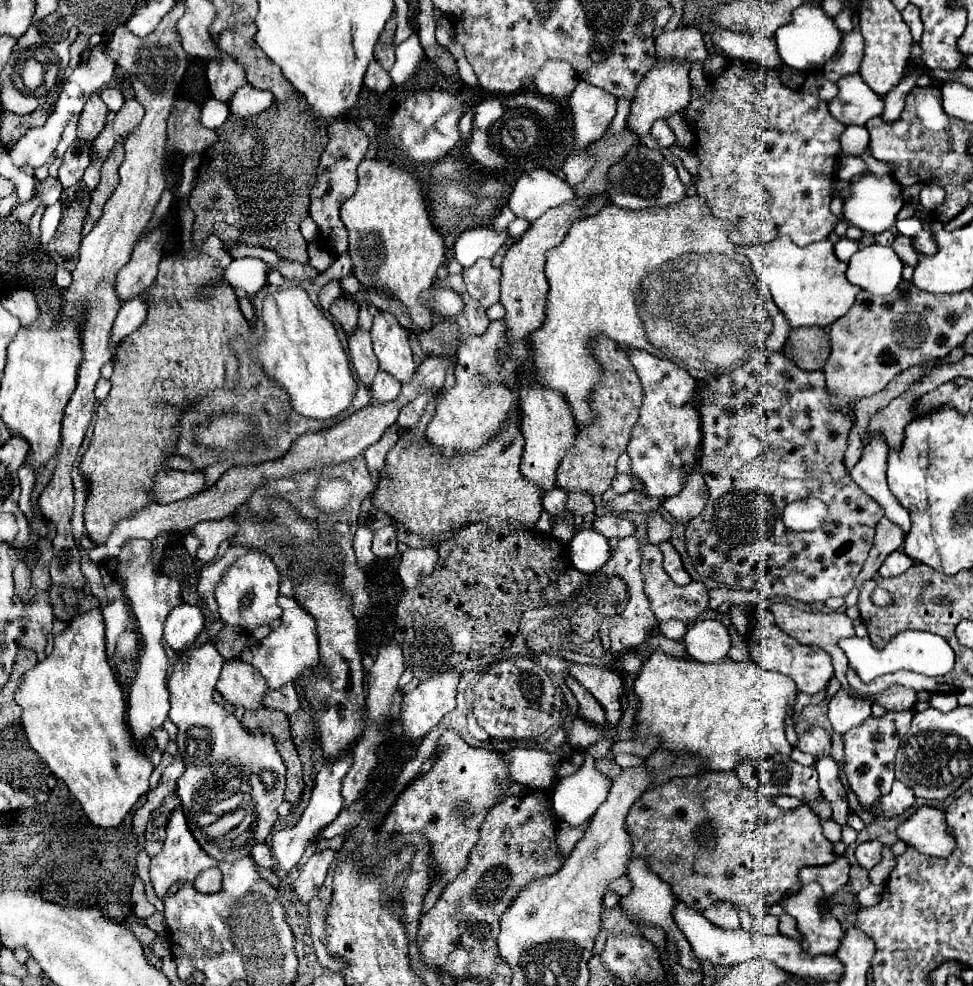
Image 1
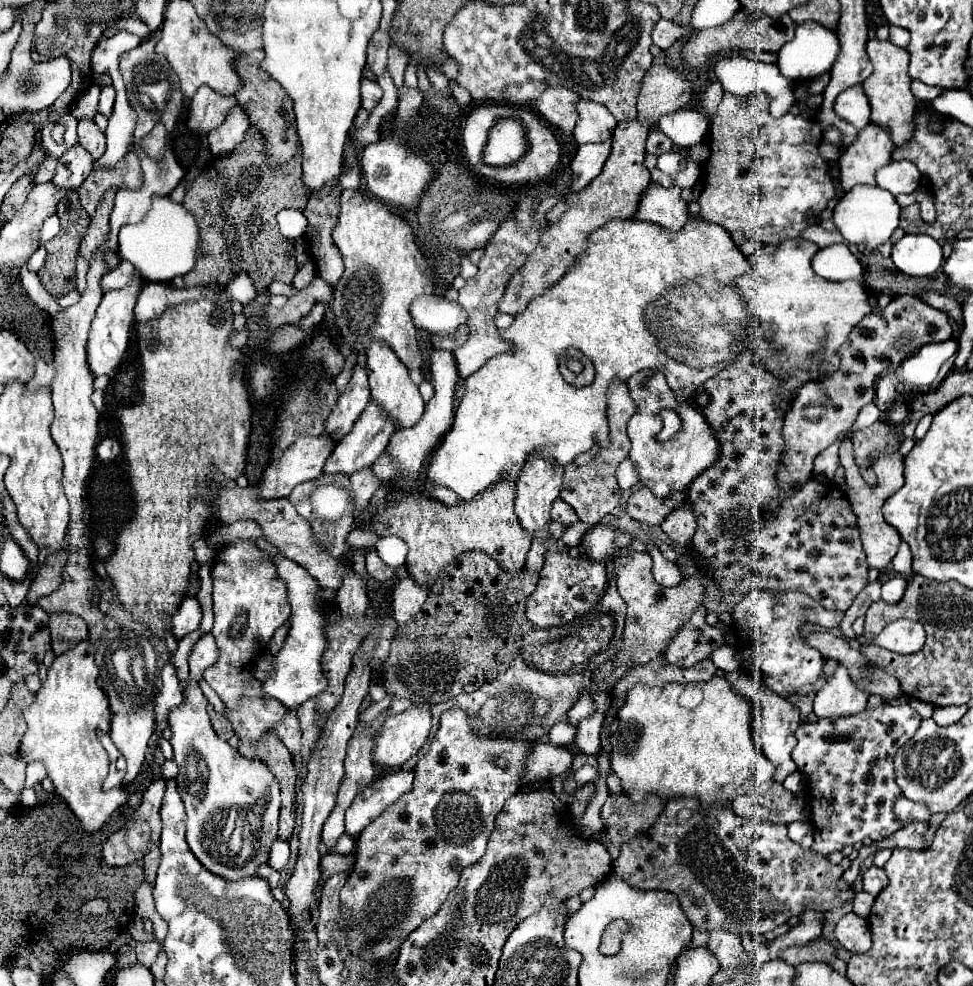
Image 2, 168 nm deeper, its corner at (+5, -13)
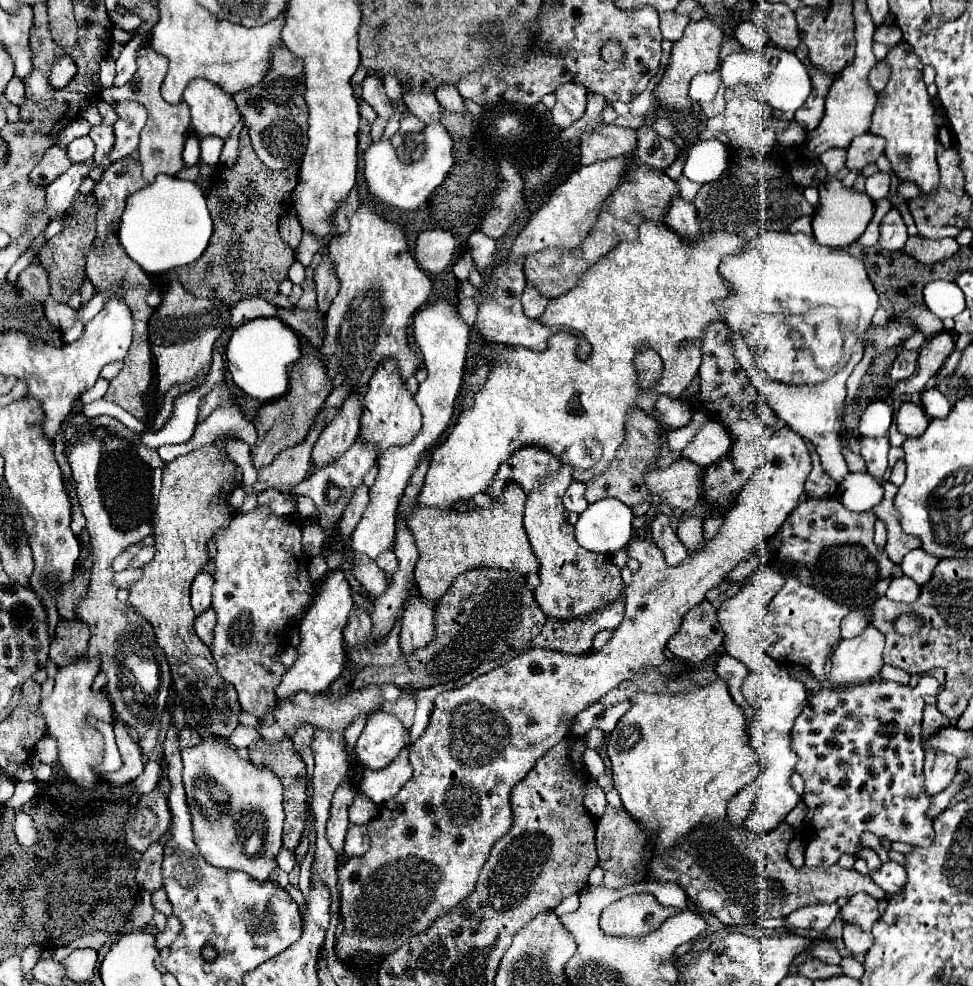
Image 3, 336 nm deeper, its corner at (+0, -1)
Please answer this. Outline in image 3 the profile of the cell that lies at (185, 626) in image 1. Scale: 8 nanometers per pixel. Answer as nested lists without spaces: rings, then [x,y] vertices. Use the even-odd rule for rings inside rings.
[[[199,573],[191,585],[191,607],[197,615],[205,613],[211,607],[211,587],[213,577],[207,573]]]

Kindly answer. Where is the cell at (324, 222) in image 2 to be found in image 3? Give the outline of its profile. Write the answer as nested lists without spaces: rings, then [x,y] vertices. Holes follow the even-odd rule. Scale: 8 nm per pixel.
[[[327,251],[323,253],[323,261],[319,263],[319,267],[315,271],[315,289],[317,289],[319,311],[325,313],[339,289],[339,279],[335,275],[335,267],[333,267],[333,261],[329,259]]]

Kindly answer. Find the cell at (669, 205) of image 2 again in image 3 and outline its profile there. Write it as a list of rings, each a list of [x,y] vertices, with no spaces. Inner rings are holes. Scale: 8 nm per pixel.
[[[675,197],[665,215],[667,215],[665,225],[671,227],[673,231],[677,231],[681,237],[685,237],[685,239],[699,237],[701,229],[697,223],[697,213],[695,213],[693,201],[685,201],[681,197]]]

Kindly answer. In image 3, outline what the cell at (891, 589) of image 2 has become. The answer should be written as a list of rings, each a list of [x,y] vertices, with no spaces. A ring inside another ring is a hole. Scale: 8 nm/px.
[[[905,575],[893,577],[885,595],[887,595],[891,601],[911,603],[911,601],[915,601],[915,597],[919,597],[919,585],[917,585],[915,581],[911,581],[909,577],[905,577]]]

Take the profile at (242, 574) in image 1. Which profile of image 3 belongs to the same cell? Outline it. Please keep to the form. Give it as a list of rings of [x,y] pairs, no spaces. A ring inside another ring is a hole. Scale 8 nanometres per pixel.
[[[253,509],[245,515],[233,515],[233,521],[227,529],[219,529],[213,535],[217,545],[215,555],[215,585],[213,585],[213,609],[217,609],[217,627],[215,627],[215,645],[213,659],[217,663],[217,673],[235,687],[239,695],[241,709],[261,717],[275,707],[275,687],[281,681],[285,667],[275,661],[277,653],[288,637],[288,627],[299,624],[303,613],[307,611],[313,585],[309,583],[307,563],[301,549],[301,529],[293,525],[287,517],[275,517],[267,509]]]

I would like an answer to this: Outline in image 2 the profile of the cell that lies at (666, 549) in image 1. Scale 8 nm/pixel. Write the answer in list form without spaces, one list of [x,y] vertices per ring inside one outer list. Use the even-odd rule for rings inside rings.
[[[652,547],[652,549],[650,549],[650,557],[652,557],[652,561],[654,561],[654,565],[652,565],[652,575],[654,575],[654,581],[656,581],[658,585],[674,587],[674,585],[678,585],[678,583],[682,581],[682,573],[680,573],[678,565],[672,563],[672,561],[668,561],[658,547]]]

